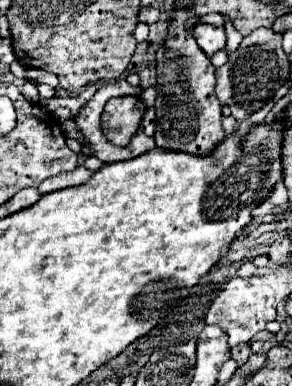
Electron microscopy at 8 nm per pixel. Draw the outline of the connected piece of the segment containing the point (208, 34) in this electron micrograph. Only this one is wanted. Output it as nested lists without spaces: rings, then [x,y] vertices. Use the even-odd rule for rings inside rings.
[[[197,25],[193,29],[193,35],[197,39],[197,45],[205,51],[207,57],[213,57],[217,51],[225,49],[227,45],[227,35],[225,27],[215,27],[215,25]]]

